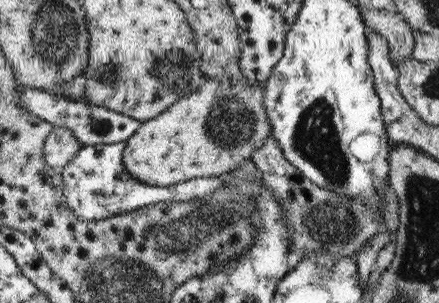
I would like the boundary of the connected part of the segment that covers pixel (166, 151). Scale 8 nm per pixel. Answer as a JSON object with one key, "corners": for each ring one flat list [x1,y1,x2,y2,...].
{"corners":[[207,78,201,82,201,85,195,89,195,91,187,94,175,101,175,103,165,108,159,115,153,116,153,119,148,119,139,124,139,128,133,132,133,135,125,141,125,147,123,153,121,153,121,163,123,168,133,176,133,178,143,182,145,184,151,184,151,186,169,186,179,182,184,182,190,179,197,179,203,177,217,177,220,175,226,175,231,170,234,170,242,163,250,160,250,155,253,151,261,147,263,139,267,139,270,135,271,124,267,120,267,112,265,112,265,106,263,106,263,85,262,83,249,83,249,81,235,80,233,78]]}

